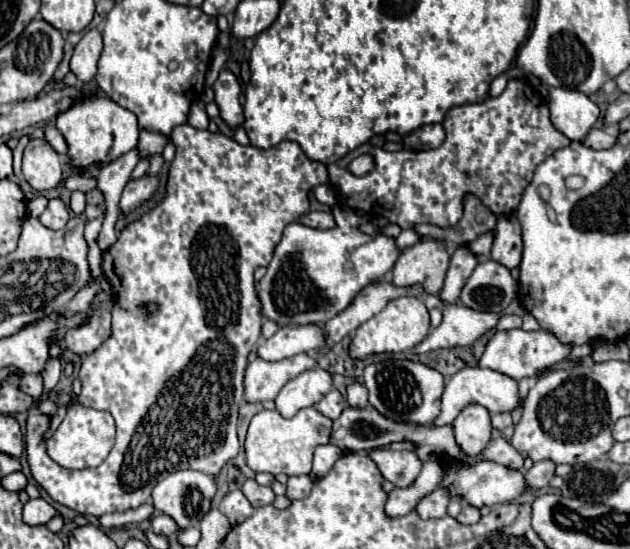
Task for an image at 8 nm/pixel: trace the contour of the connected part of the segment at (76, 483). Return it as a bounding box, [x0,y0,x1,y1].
[26,125,328,517]

